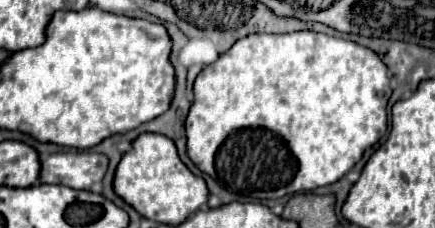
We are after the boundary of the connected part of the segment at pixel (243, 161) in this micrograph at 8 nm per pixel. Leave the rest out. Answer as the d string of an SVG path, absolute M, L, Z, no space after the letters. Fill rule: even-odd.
M291 32L291 34L251 34L233 44L231 50L219 56L217 62L203 68L203 72L197 76L193 86L193 106L189 110L185 128L187 128L187 152L189 158L195 162L195 166L201 172L207 172L211 178L219 178L219 184L235 194L257 198L257 200L269 200L269 198L283 198L297 192L309 192L319 186L329 186L337 180L341 180L369 150L375 146L381 136L387 132L387 102L391 98L391 86L387 76L387 66L381 62L381 58L351 40L317 34L317 32Z

